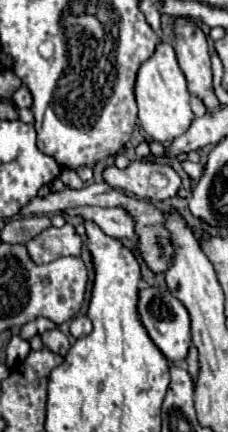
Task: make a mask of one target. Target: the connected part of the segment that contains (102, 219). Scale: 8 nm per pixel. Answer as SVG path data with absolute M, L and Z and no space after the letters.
M80 206L80 208L68 208L68 210L64 210L64 214L68 214L68 216L82 216L84 220L96 222L106 236L136 240L134 222L132 222L130 214L126 210L122 210L122 208Z

